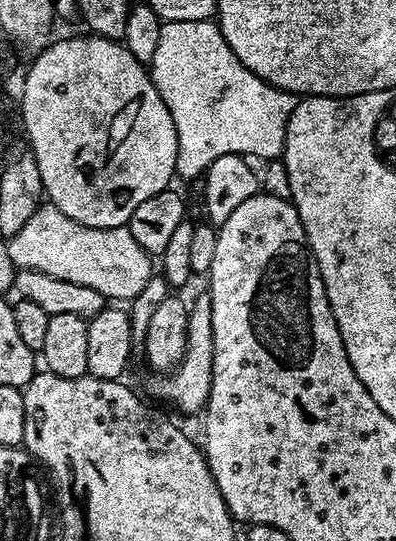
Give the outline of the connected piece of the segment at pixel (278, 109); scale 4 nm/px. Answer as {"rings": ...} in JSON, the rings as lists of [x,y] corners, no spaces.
{"rings":[[[208,19],[179,23],[163,22],[160,29],[160,45],[148,70],[176,129],[178,152],[174,170],[179,180],[181,178],[201,180],[208,165],[212,165],[216,157],[225,155],[245,155],[255,160],[283,158],[286,149],[286,130],[299,96],[292,91],[282,91],[268,81],[256,77],[256,73],[252,73],[252,69],[245,67],[240,57],[236,57],[228,41],[224,41],[217,22]]]}

